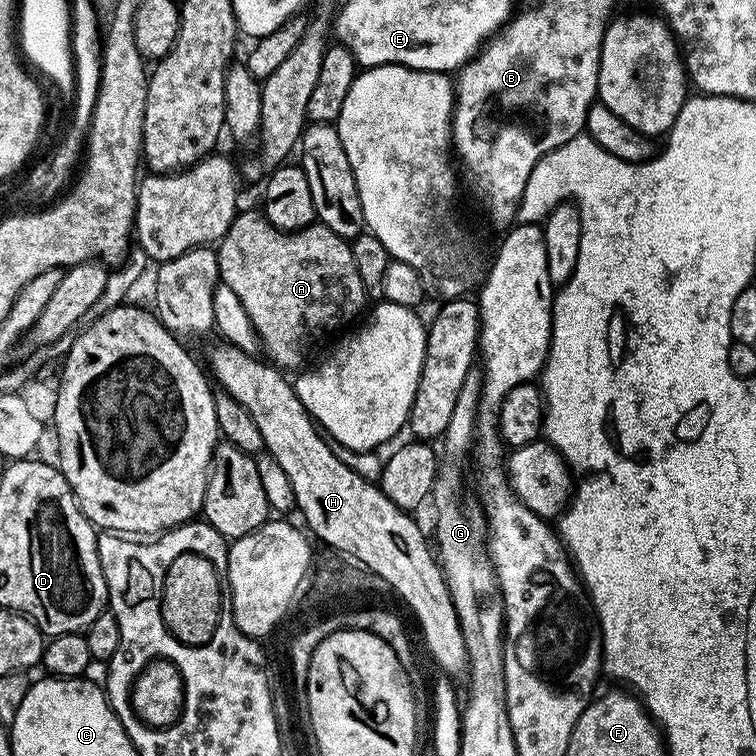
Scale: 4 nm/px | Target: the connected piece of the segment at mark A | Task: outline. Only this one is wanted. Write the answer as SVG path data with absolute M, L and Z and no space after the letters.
M240 210L230 230L218 241L216 256L220 259L220 283L238 294L259 343L268 351L267 359L281 370L299 369L308 356L308 348L346 327L360 311L365 311L366 297L358 266L354 266L352 245L322 223L310 223L297 232L283 232L264 217L263 211Z

